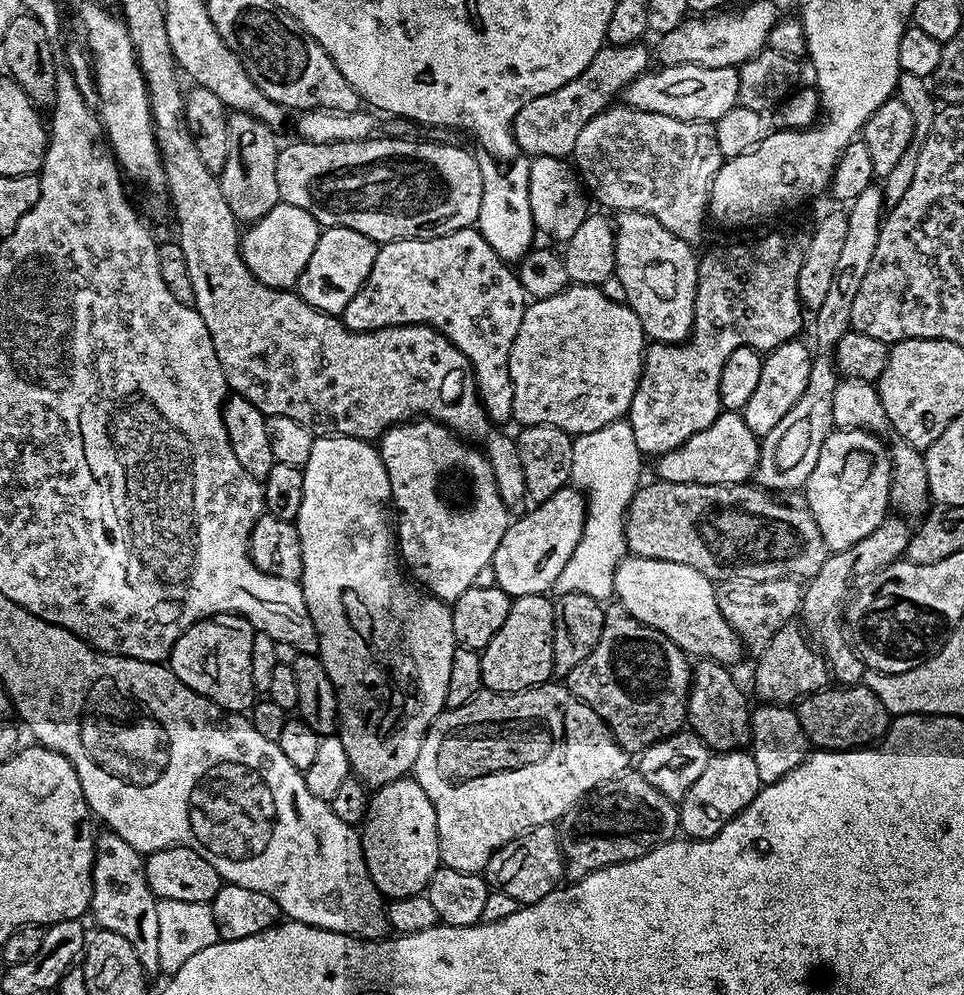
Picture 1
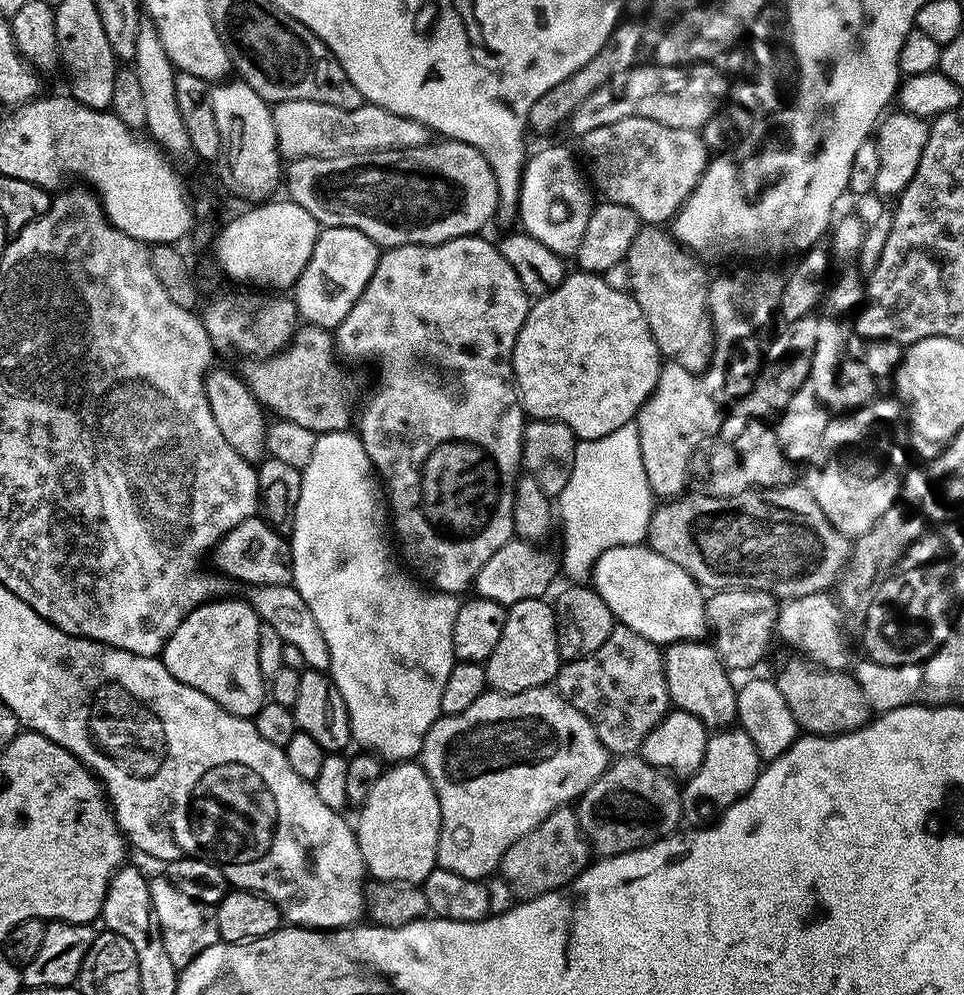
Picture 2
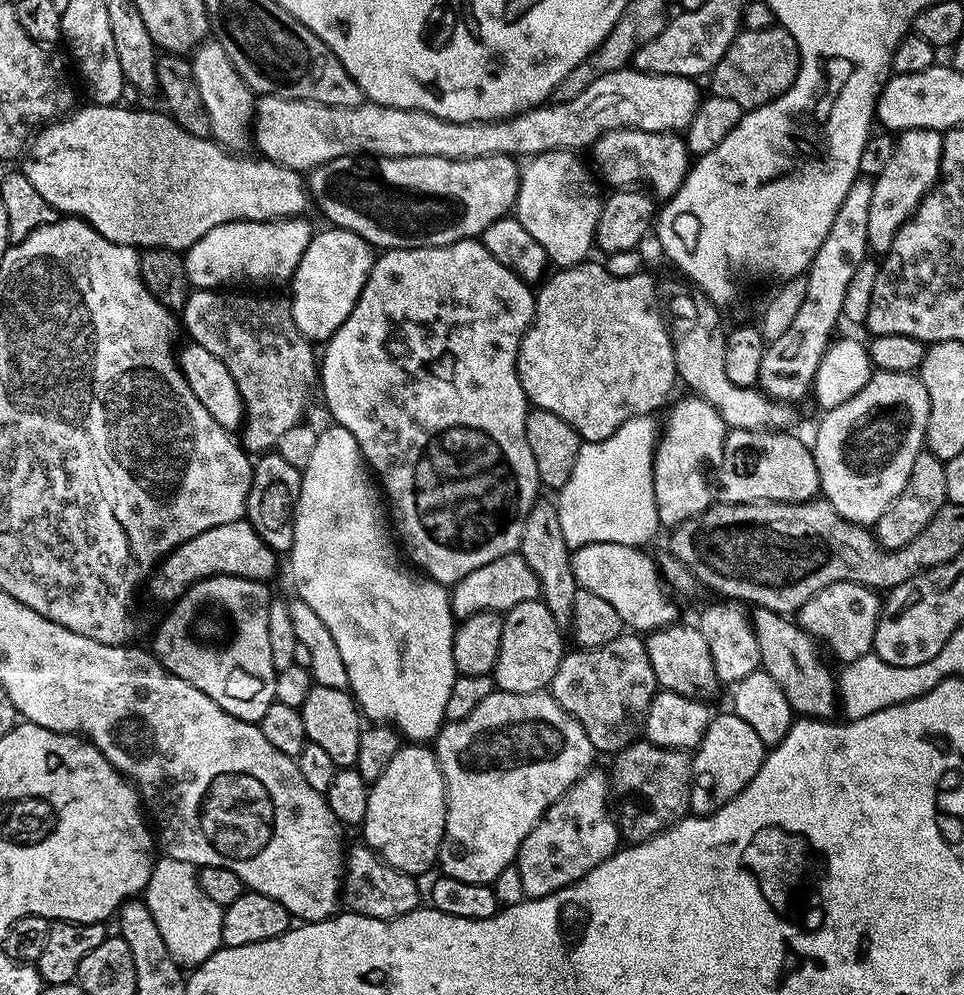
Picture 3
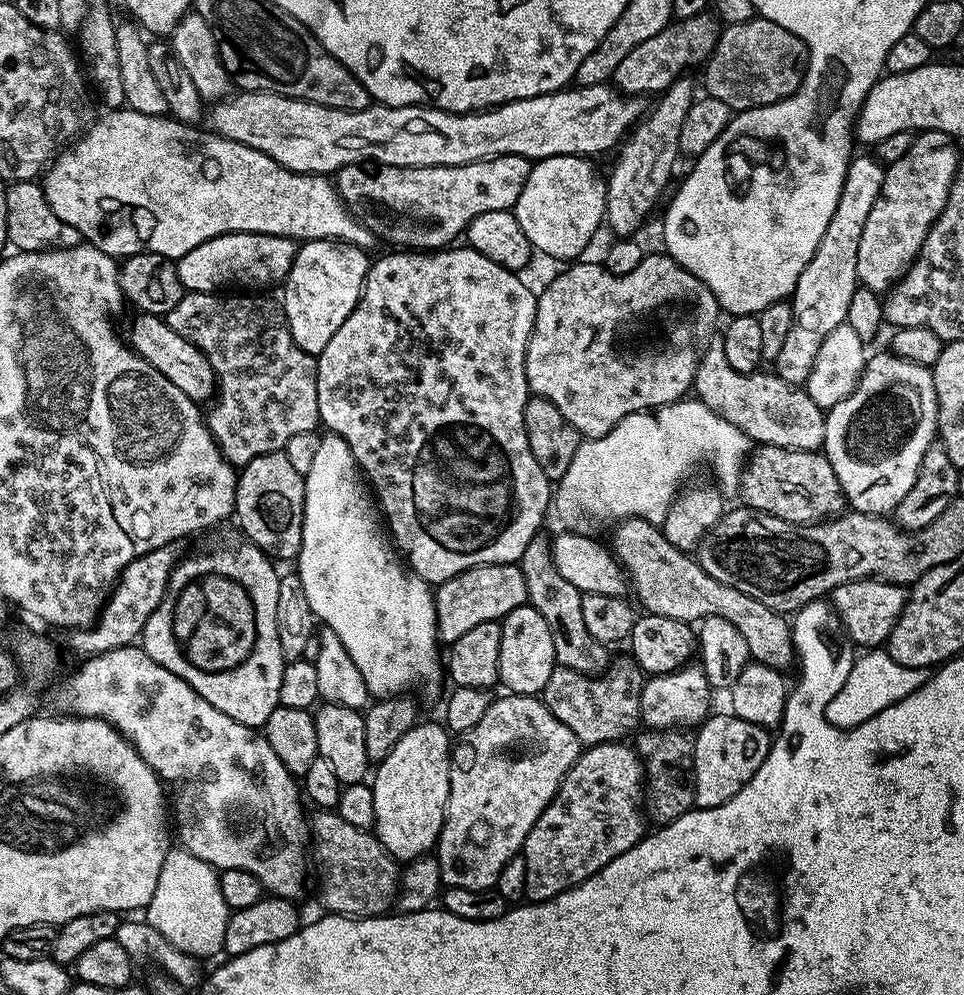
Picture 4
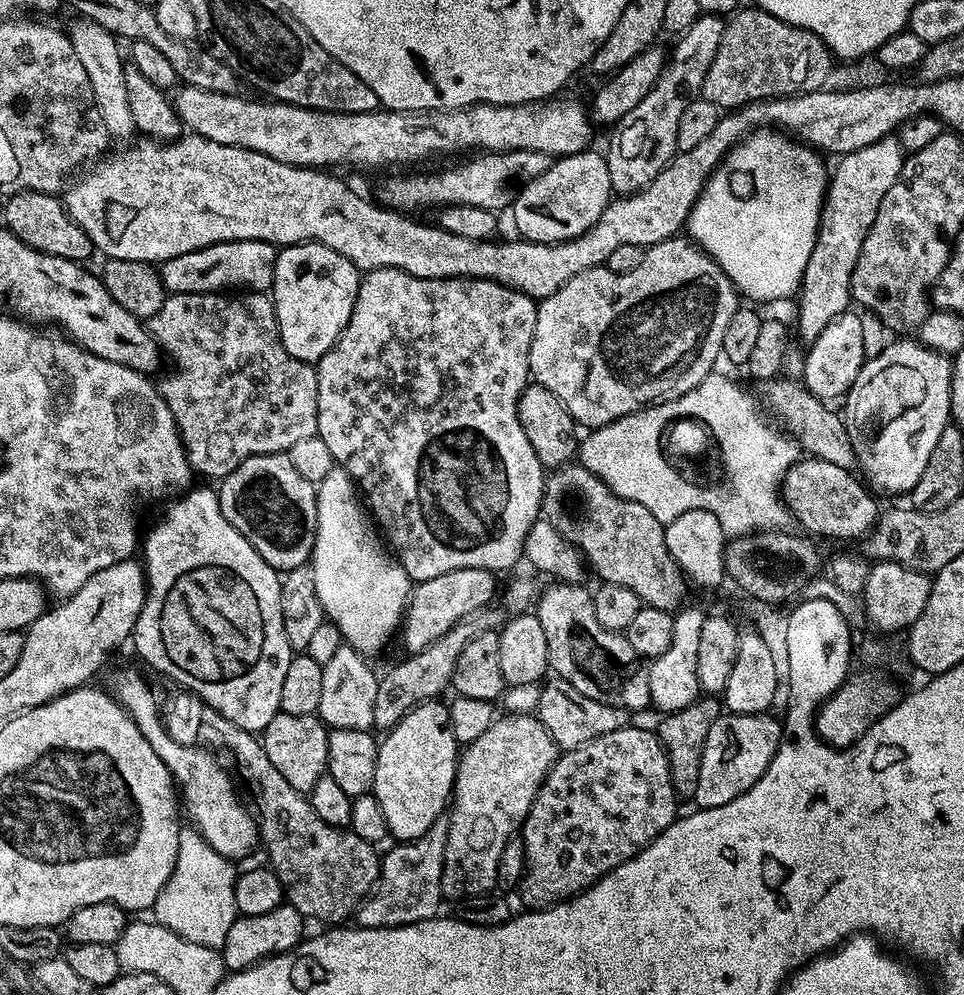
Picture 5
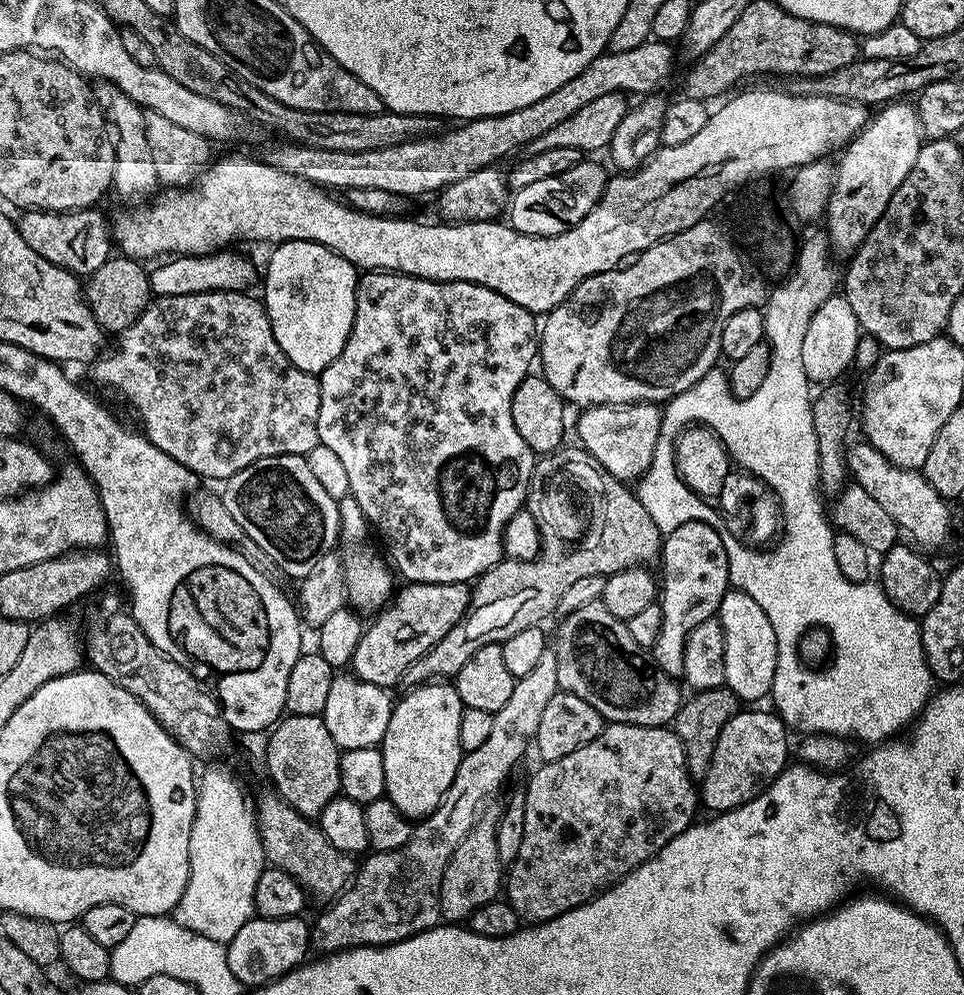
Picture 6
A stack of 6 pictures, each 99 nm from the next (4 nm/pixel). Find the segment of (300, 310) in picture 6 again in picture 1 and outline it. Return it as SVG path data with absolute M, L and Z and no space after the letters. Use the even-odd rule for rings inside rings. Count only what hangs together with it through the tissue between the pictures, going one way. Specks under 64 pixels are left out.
M324 228L318 246L314 246L314 254L310 254L310 262L306 262L306 270L300 275L299 296L323 312L343 313L350 298L354 298L366 282L370 266L374 266L377 247L375 240L366 238L366 234L358 234L358 230Z

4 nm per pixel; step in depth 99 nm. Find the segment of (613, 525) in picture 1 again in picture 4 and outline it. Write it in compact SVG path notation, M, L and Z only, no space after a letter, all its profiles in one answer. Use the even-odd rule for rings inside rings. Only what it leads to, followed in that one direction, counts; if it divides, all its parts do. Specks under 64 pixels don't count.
M681 398L675 404L664 404L661 408L647 412L635 412L614 430L596 440L585 439L570 462L570 470L558 481L554 488L554 508L560 511L563 527L585 534L593 531L592 524L604 524L607 520L619 522L629 520L631 516L642 518L646 522L663 525L668 507L674 503L674 497L681 491L684 479L707 458L712 463L715 483L721 489L739 489L746 457L750 452L750 441L745 432L722 418L714 410L707 408L699 398Z

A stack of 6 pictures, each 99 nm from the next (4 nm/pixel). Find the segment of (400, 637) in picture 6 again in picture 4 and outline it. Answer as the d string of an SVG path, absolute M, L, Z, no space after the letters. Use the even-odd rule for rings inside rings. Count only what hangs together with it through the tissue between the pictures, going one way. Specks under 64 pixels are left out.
M519 563L483 564L474 566L462 574L439 585L434 592L436 598L436 630L439 639L451 646L466 630L478 626L481 622L491 620L503 621L510 610L528 603L526 578Z

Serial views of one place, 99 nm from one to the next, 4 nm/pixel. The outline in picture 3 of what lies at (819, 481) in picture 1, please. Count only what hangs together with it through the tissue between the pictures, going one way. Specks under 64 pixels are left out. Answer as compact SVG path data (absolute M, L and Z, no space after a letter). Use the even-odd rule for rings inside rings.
M873 371L870 382L854 394L842 406L834 406L823 413L816 428L816 441L811 441L812 457L818 466L820 491L842 518L855 524L875 525L878 518L902 494L902 486L914 470L914 458L925 451L924 435L930 418L930 398L926 386L922 386L919 375L910 372Z

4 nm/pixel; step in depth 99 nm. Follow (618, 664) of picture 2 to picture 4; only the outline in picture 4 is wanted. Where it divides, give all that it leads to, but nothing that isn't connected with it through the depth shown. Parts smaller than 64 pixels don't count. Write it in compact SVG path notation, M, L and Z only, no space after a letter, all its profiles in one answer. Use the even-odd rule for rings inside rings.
M625 658L614 668L607 674L587 676L585 672L557 666L554 674L550 674L550 682L546 682L542 693L544 705L548 707L550 714L554 714L554 718L558 718L558 722L574 730L581 745L624 742L629 739L628 735L631 737L641 727L640 699L645 673L641 672L631 658Z

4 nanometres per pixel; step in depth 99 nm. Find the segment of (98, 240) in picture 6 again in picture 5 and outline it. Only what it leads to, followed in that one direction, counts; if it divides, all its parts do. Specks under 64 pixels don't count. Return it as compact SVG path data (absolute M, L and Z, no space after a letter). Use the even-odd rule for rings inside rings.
M14 192L5 200L8 201L4 204L3 227L13 232L24 244L39 252L77 262L87 261L87 256L93 255L90 238L82 226L68 217L68 210L59 195L50 192Z

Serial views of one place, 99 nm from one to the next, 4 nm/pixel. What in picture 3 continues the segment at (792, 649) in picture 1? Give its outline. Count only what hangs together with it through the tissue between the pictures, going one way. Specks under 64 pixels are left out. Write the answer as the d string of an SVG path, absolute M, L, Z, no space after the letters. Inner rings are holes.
M849 580L830 582L830 586L822 586L814 598L801 606L798 623L809 636L821 641L824 639L829 650L841 660L841 665L847 666L872 652L874 630L878 626L881 607L881 597L865 584Z

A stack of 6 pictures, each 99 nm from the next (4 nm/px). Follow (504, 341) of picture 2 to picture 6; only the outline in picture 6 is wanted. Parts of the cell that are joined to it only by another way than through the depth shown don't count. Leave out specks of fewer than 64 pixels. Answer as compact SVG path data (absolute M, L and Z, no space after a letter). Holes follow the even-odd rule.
M368 270L363 273L356 281L356 313L354 314L354 322L352 323L352 333L348 336L346 346L342 346L342 354L338 354L338 358L334 358L334 362L330 362L330 366L326 366L324 372L319 373L320 381L320 405L318 406L318 438L321 444L330 446L330 450L342 462L343 468L346 470L346 478L348 479L348 490L350 495L358 502L358 506L362 506L362 514L368 519L369 525L378 535L384 539L384 544L388 547L387 555L392 555L391 563L394 565L395 571L400 572L405 577L405 581L413 584L445 584L446 582L454 582L455 584L468 584L475 581L486 570L490 570L494 565L500 563L504 556L504 527L506 522L510 522L510 518L514 518L516 512L521 511L525 507L528 498L528 483L532 477L532 467L536 465L537 453L530 450L530 446L526 446L522 434L518 434L518 430L514 430L514 418L510 414L510 402L514 398L514 390L518 390L518 386L526 377L530 375L531 366L538 356L538 320L533 313L526 311L522 306L518 306L514 302L510 302L510 298L502 298L502 294L498 294L494 290L490 290L486 286L478 286L470 282L462 282L461 280L423 280L417 276L405 276L399 272L381 272L379 270Z

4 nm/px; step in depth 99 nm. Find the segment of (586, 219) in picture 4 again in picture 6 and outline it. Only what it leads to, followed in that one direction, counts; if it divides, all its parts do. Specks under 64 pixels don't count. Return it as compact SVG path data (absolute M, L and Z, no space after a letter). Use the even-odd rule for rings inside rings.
M583 159L560 175L515 189L510 200L511 227L532 236L557 236L567 228L573 228L600 201L604 186L610 179L609 173L604 173L598 163L588 160L591 159Z

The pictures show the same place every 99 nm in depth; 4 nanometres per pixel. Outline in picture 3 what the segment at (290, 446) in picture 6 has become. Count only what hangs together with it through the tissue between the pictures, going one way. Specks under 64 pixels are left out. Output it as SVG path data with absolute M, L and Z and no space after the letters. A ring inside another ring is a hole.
M198 288L192 291L189 291L188 294L188 300L186 303L184 303L183 309L182 309L182 315L184 315L184 320L182 316L182 328L184 331L184 328L186 331L188 331L188 337L187 339L191 341L191 343L194 344L201 344L202 346L206 346L206 350L210 350L210 354L215 354L215 356L220 359L222 362L226 362L226 370L230 370L230 374L234 374L234 382L238 382L238 394L242 394L242 402L244 403L244 423L242 425L242 433L244 432L244 440L242 436L242 447L245 452L249 454L268 454L273 451L276 447L276 443L278 442L278 438L282 438L282 434L286 434L290 431L290 429L295 426L295 424L301 423L305 419L304 411L308 408L308 399L312 396L312 388L314 392L314 385L317 383L318 380L318 356L316 353L316 356L314 353L312 353L312 348L314 348L313 341L308 340L303 336L303 334L298 330L298 326L294 322L294 314L292 313L292 301L291 299L285 298L284 300L280 296L280 294L260 294L264 296L247 296L247 291L244 290L213 290L211 288Z

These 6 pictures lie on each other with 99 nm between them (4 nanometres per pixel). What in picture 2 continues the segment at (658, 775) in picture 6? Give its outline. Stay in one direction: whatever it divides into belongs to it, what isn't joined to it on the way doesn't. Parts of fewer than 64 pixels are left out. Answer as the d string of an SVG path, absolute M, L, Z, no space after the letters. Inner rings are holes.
M565 806L554 810L530 834L518 838L514 846L506 850L498 872L514 890L521 901L534 900L547 892L567 888L575 876L580 875L590 863L590 845L575 811ZM589 856L589 857L588 857Z

